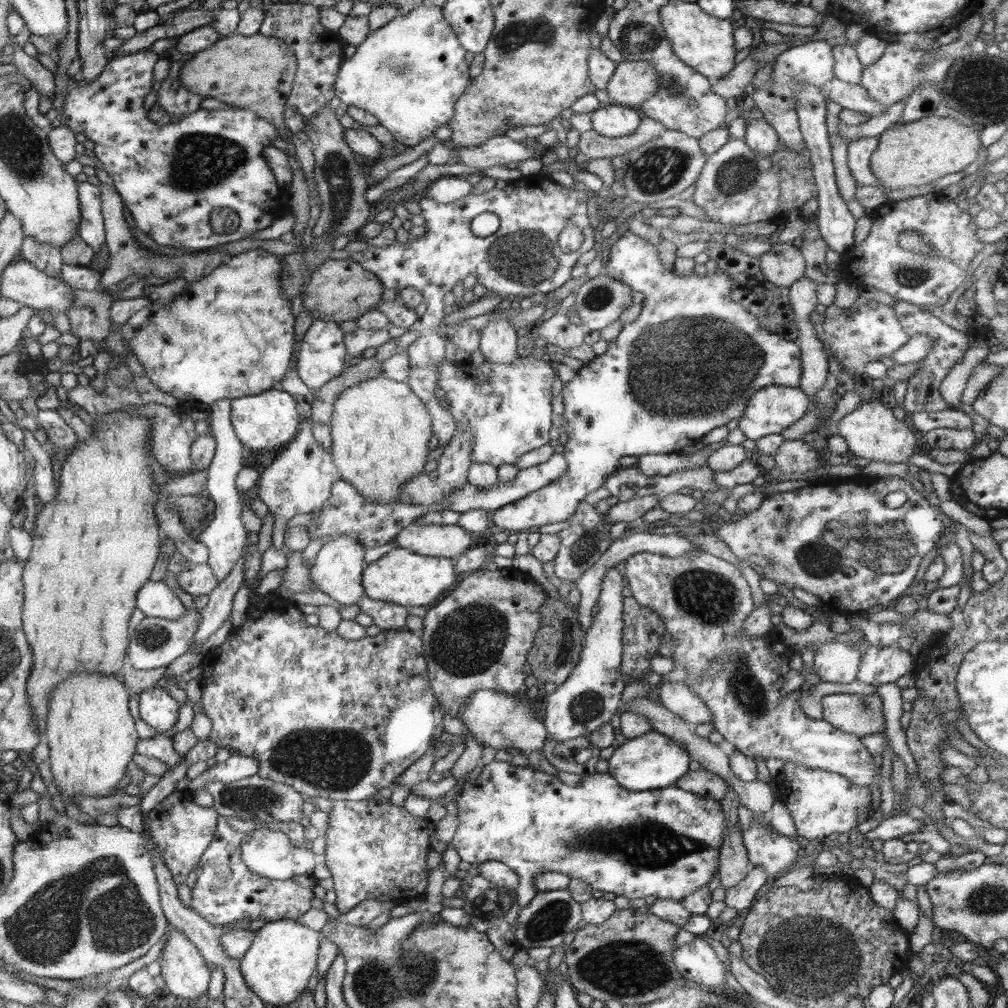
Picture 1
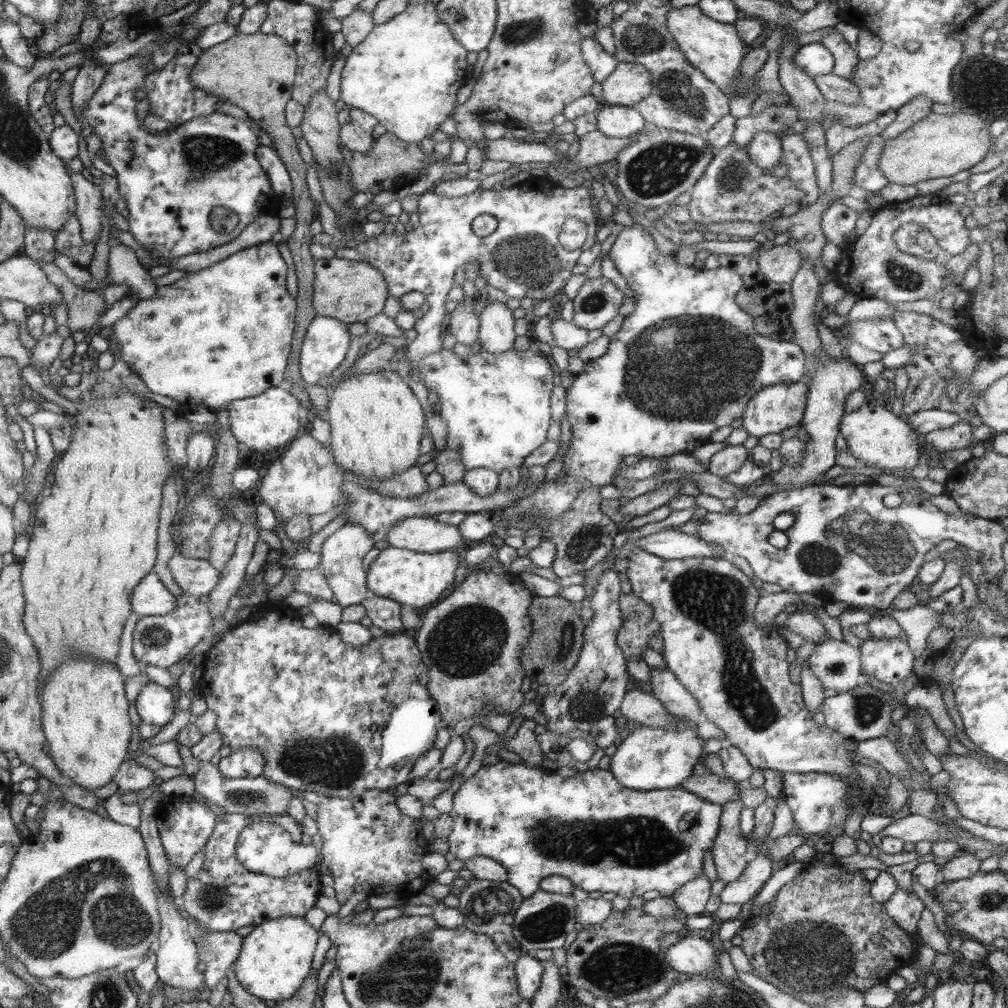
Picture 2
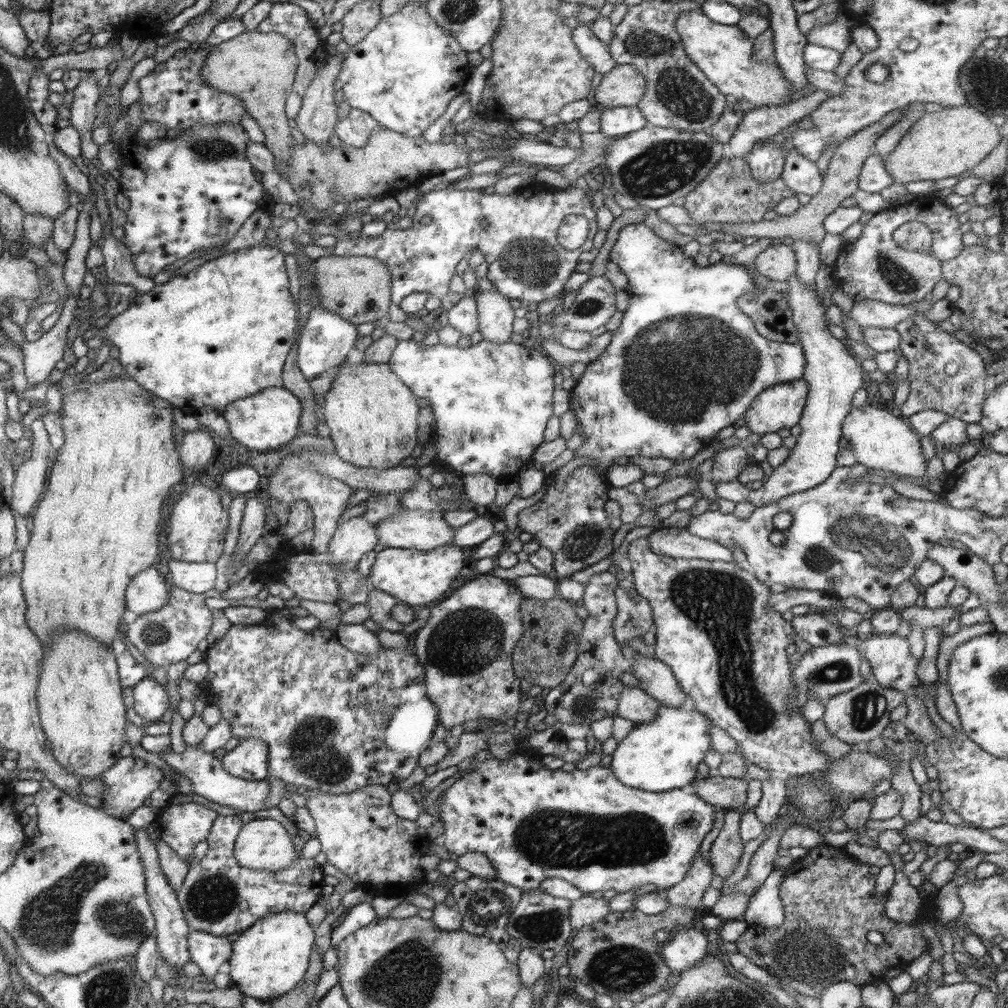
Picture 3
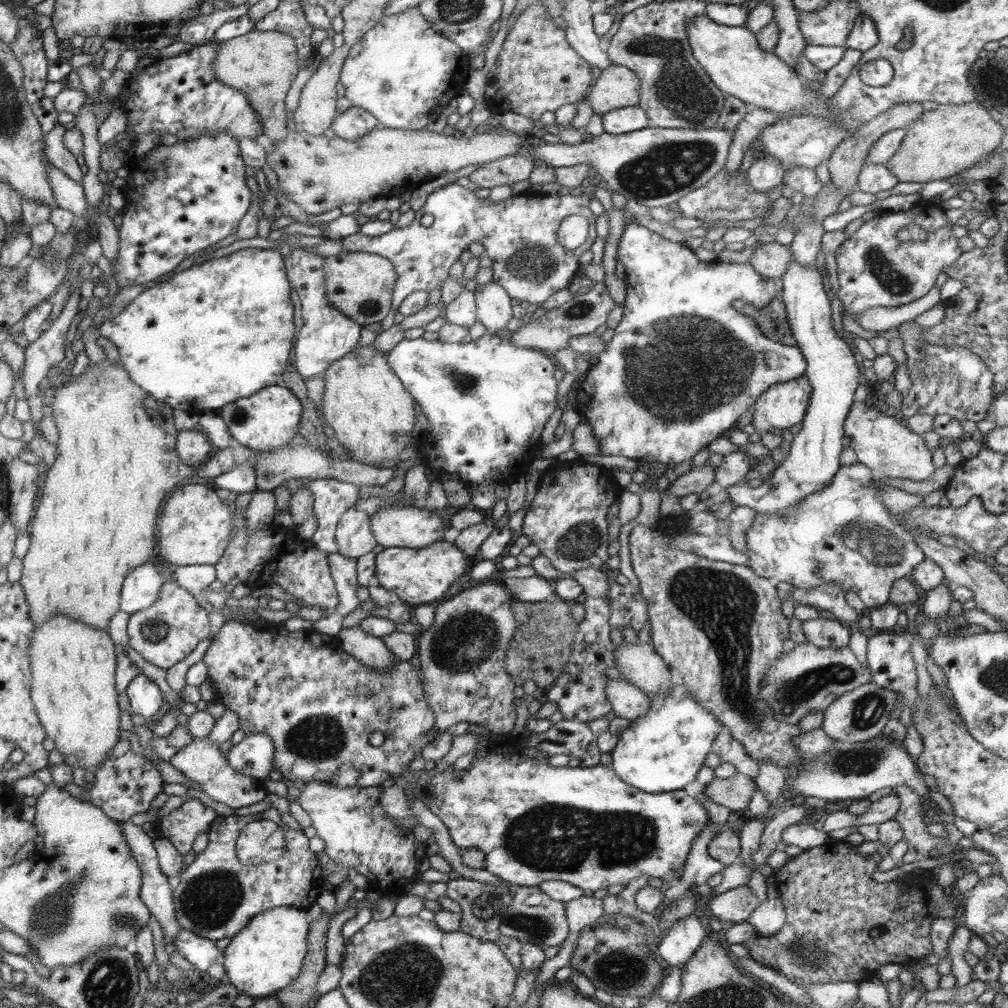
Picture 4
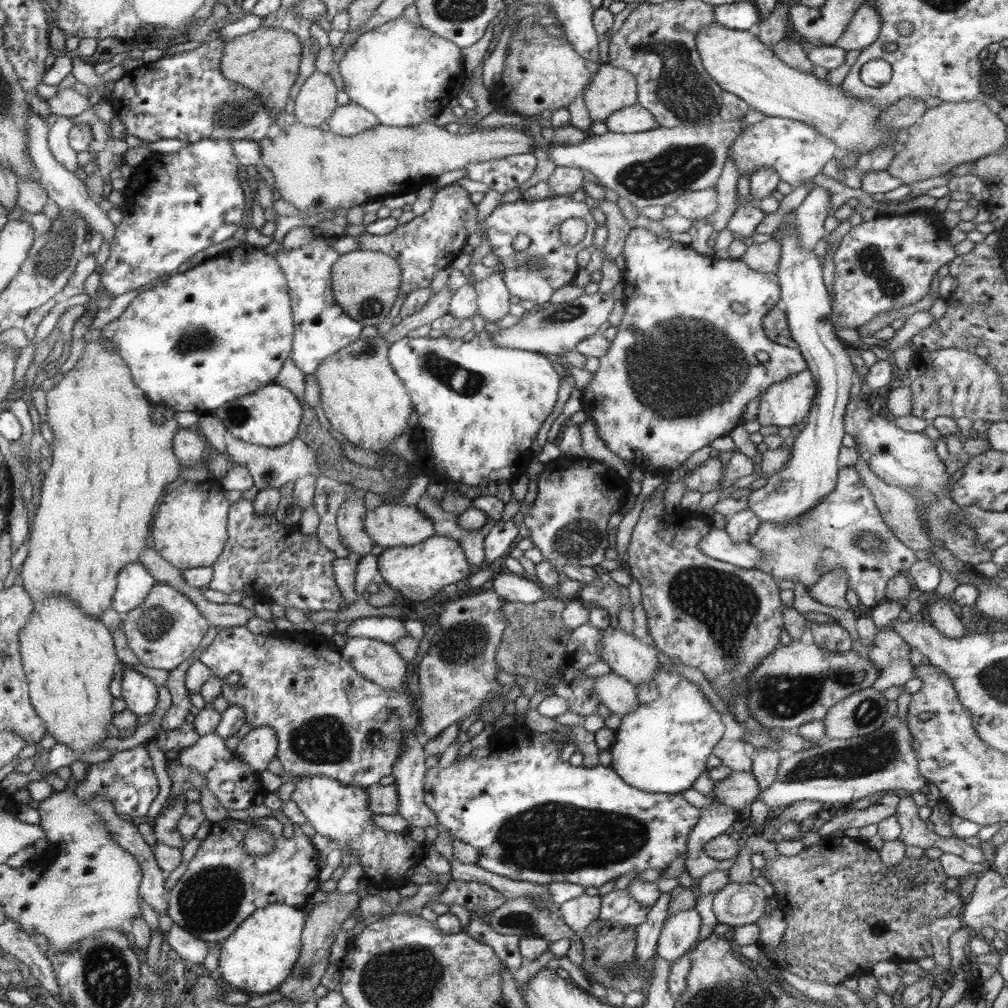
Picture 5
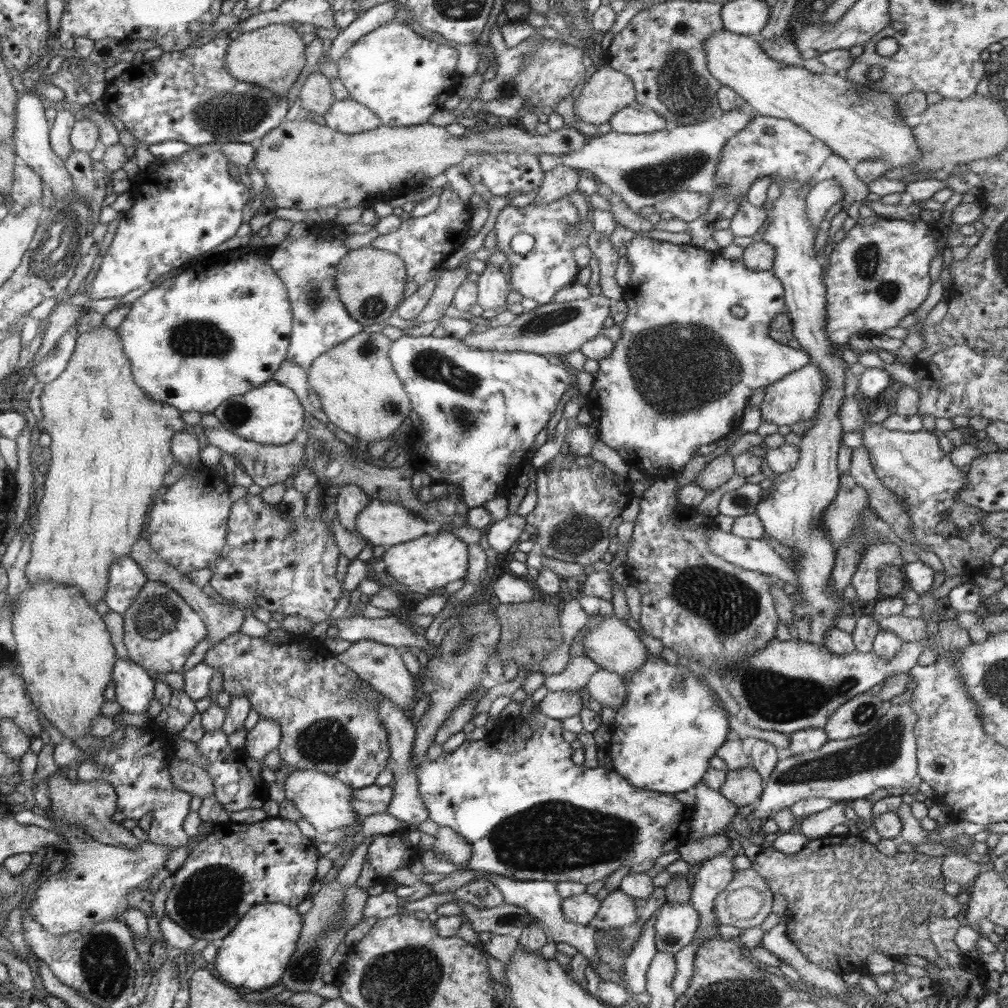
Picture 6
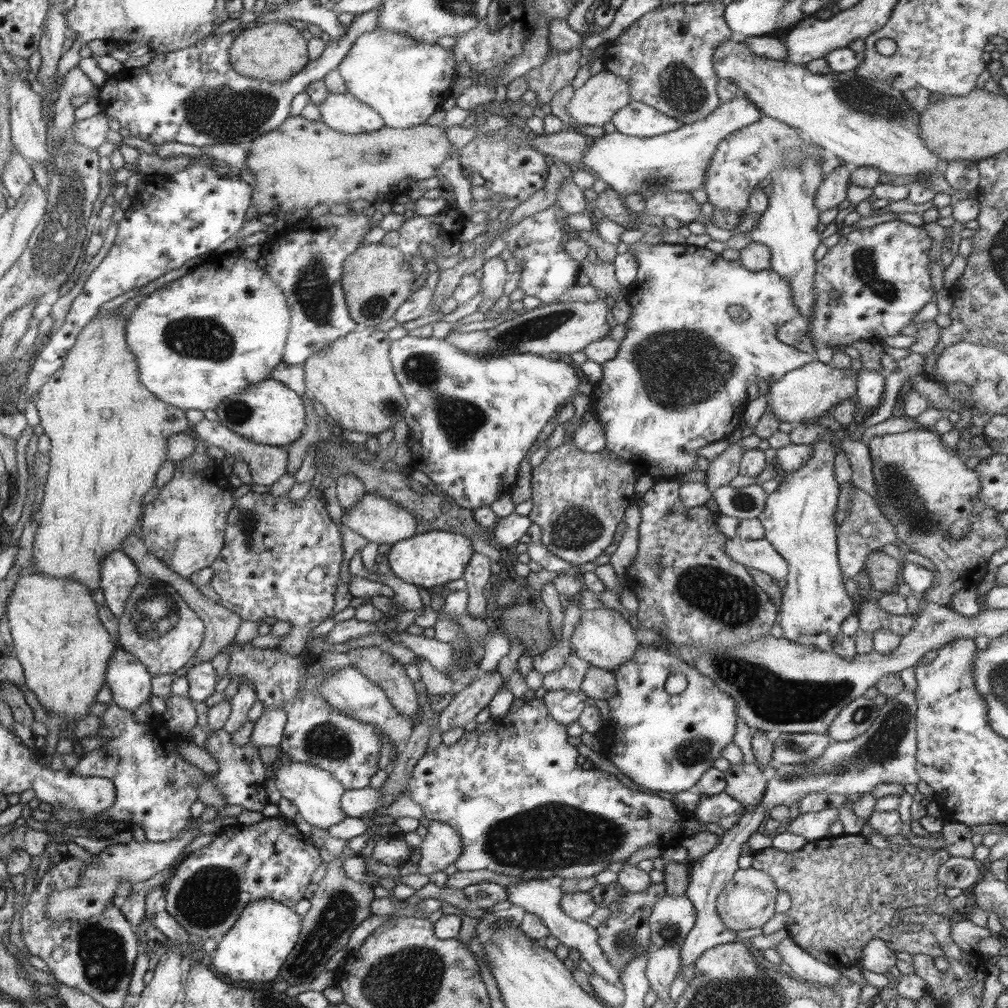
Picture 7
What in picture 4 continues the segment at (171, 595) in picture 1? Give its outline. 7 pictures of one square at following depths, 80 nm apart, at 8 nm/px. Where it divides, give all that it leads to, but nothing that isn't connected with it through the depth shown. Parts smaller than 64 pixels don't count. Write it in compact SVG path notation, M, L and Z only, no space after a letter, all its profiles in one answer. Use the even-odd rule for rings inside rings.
M146 563L131 570L121 590L122 612L130 615L152 606L155 599L159 597L163 579L154 563Z

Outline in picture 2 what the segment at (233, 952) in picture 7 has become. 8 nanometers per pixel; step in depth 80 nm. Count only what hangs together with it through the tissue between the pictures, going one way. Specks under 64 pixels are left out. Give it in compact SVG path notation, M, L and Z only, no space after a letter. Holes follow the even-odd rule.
M283 917L262 922L244 938L240 954L232 966L232 980L242 984L252 996L270 1004L293 998L310 974L318 930L306 924L304 917Z

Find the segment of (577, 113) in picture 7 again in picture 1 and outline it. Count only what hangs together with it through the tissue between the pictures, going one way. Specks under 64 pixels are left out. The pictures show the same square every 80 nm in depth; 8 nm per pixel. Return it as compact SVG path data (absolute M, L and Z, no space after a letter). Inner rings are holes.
M646 59L622 61L607 84L612 104L639 108L662 87L662 74Z

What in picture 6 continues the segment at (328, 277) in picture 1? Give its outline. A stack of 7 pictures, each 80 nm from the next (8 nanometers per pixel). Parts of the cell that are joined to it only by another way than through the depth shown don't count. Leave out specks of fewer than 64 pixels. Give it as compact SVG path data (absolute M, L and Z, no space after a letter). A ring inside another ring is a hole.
M370 246L351 250L346 254L346 258L342 258L338 266L336 279L336 287L342 301L350 306L350 314L354 314L354 318L358 318L357 321L366 326L385 323L396 312L396 306L403 301L408 271L400 255Z

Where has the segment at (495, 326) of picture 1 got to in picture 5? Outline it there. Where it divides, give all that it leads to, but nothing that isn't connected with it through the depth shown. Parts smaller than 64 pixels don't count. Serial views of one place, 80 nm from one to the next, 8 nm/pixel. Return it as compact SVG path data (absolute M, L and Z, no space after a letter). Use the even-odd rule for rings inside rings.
M501 271L480 281L474 281L473 287L477 292L477 314L487 322L490 328L494 327L495 322L504 318L509 313L510 291L504 284Z

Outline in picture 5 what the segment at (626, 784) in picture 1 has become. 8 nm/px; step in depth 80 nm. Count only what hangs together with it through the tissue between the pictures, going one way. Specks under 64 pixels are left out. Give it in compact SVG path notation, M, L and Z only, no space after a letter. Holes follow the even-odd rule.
M659 664L651 682L636 684L640 704L630 714L622 715L622 725L615 730L615 742L609 748L612 754L611 767L623 781L638 790L650 793L683 793L707 769L706 760L724 734L722 714L702 693L700 687L678 673L666 671Z

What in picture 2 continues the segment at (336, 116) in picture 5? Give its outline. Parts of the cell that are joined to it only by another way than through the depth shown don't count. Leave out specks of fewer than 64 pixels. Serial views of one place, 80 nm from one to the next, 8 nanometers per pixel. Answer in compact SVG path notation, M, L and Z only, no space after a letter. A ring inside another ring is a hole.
M350 107L350 123L342 124L339 130L341 144L354 152L368 152L376 140L373 128L378 119L356 107Z

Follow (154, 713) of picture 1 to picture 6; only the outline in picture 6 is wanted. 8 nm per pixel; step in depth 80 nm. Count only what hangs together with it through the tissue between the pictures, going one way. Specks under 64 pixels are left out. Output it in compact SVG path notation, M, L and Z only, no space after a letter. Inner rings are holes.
M118 658L116 665L113 667L113 682L116 691L116 702L122 707L122 712L131 712L140 714L148 710L150 702L154 700L154 679L145 667L134 663L131 659Z

